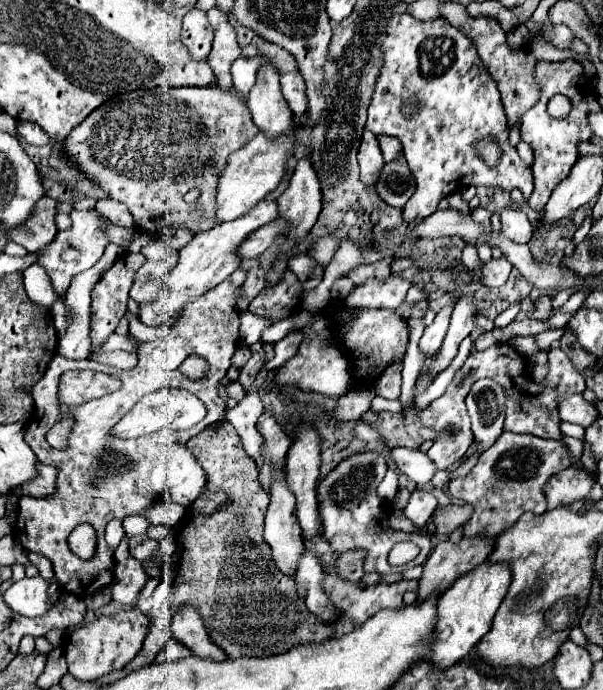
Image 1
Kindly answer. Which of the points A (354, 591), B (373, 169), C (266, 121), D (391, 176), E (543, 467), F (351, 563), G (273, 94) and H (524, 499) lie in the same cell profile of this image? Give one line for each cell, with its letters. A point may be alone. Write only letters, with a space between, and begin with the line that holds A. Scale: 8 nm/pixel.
A
B
C G
D
E H
F

